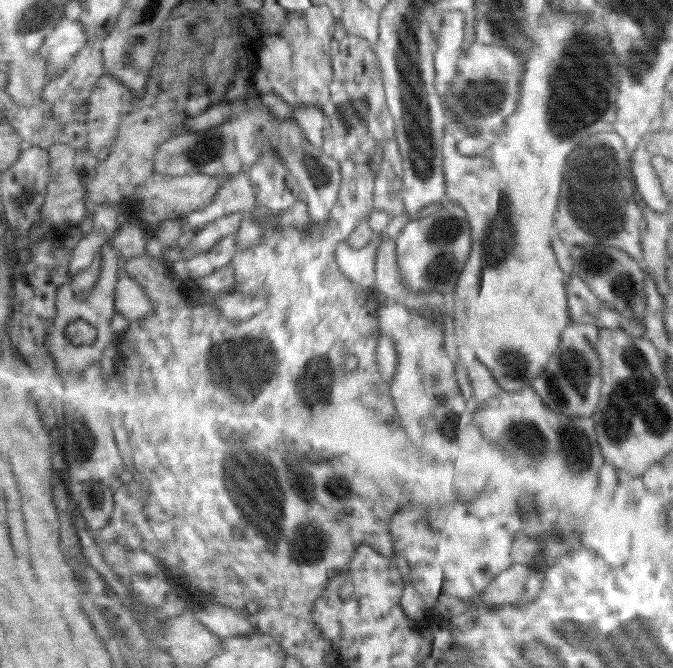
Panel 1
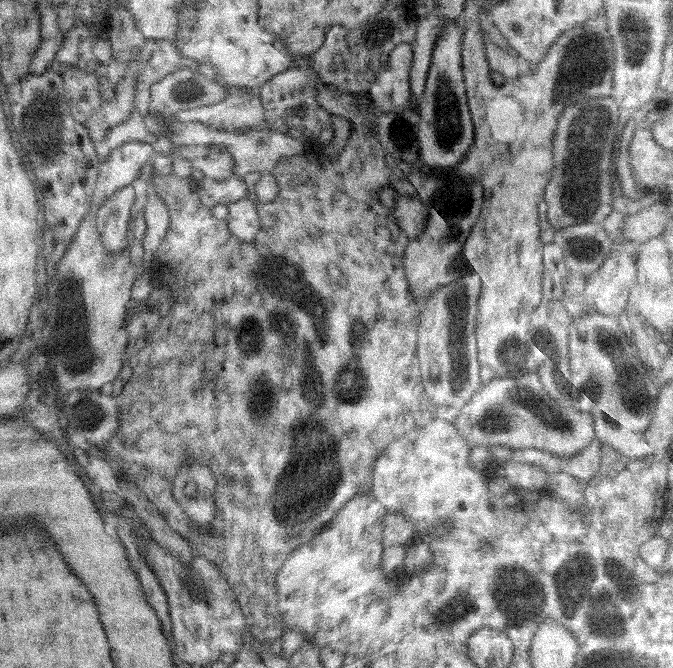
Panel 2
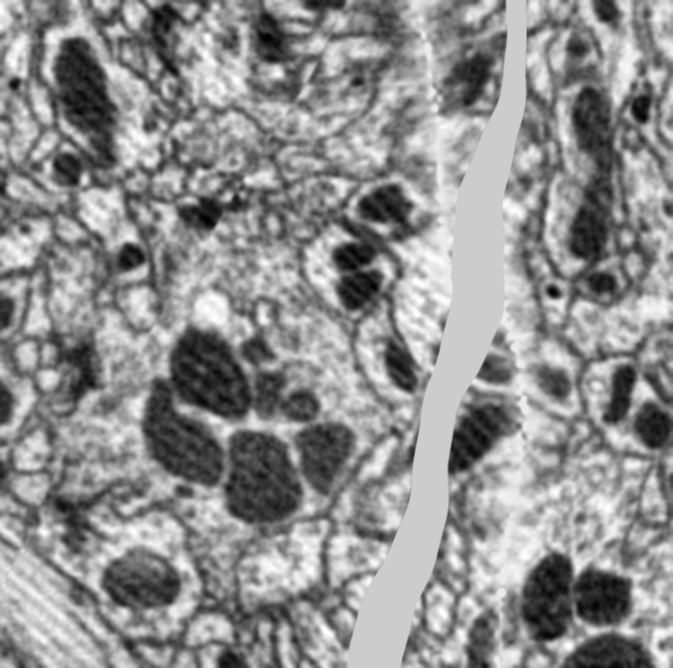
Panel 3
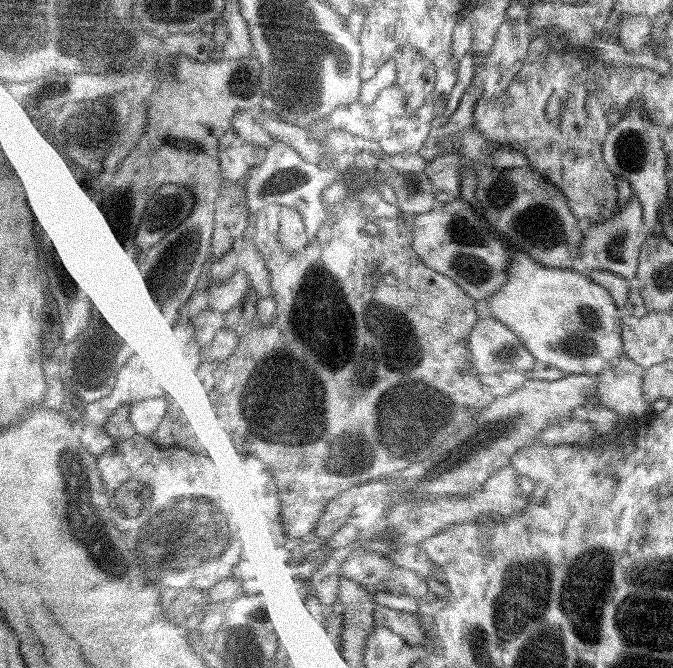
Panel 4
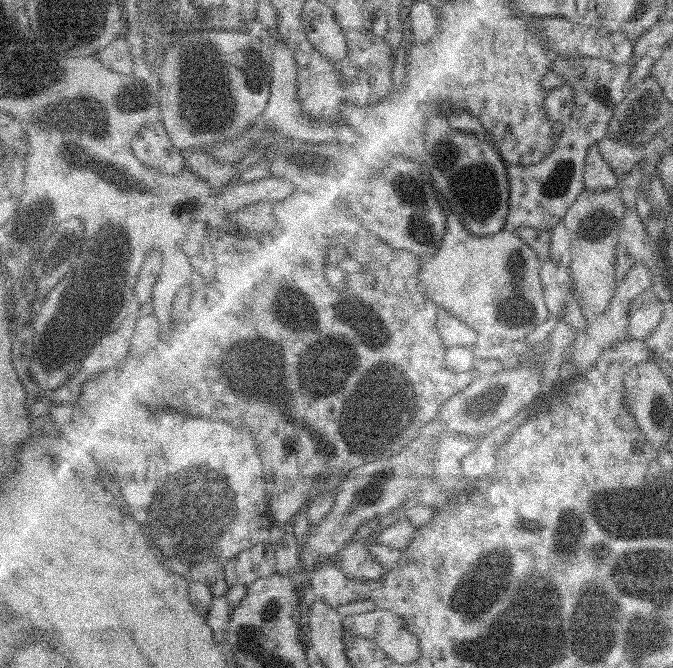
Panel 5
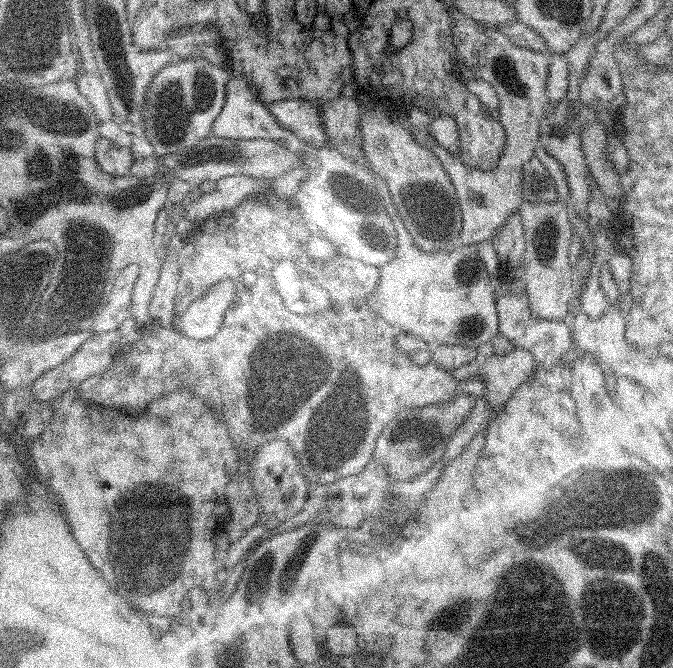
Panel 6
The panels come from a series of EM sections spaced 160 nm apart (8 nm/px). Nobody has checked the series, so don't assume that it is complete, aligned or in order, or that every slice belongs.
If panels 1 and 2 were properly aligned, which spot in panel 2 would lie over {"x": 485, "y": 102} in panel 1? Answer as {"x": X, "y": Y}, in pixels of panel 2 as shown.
{"x": 507, "y": 38}

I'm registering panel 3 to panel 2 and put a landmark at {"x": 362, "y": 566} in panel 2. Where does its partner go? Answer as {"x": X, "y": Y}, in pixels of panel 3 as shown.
{"x": 319, "y": 581}

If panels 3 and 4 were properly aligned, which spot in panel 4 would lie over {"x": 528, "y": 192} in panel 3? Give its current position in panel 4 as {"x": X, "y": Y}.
{"x": 621, "y": 221}

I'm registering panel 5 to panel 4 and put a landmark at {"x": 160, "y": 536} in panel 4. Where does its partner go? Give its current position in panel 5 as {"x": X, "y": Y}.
{"x": 172, "y": 526}

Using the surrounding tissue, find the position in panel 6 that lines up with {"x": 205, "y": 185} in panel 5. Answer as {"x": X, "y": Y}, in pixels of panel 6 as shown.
{"x": 170, "y": 192}

